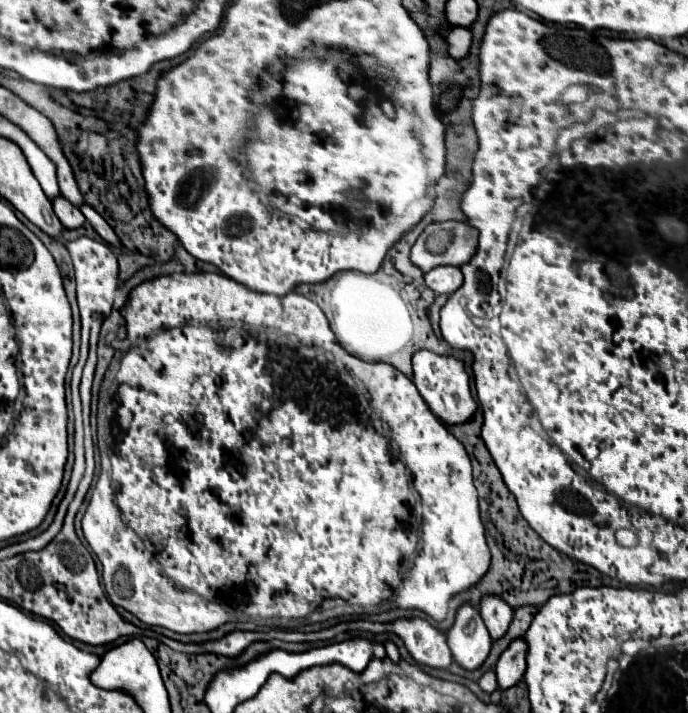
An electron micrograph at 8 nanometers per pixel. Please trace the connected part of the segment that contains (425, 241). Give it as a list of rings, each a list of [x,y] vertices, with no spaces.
[[[433,222],[413,246],[411,260],[429,272],[435,266],[463,266],[477,252],[479,232],[467,222]]]

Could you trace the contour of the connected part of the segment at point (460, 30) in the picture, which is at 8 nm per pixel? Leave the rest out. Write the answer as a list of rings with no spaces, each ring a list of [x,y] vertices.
[[[453,26],[449,36],[447,36],[447,46],[449,46],[449,54],[453,58],[465,58],[471,46],[471,30],[463,28],[463,26]]]

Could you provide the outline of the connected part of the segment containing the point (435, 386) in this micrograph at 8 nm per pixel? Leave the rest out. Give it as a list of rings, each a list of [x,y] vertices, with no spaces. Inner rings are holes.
[[[417,350],[411,358],[413,364],[413,384],[419,390],[421,398],[425,400],[425,404],[429,406],[429,410],[447,426],[455,426],[455,424],[463,424],[469,422],[475,412],[477,412],[477,404],[471,396],[471,388],[469,388],[469,374],[465,370],[465,362],[453,358],[453,356],[443,356],[443,354],[435,354],[431,350]]]

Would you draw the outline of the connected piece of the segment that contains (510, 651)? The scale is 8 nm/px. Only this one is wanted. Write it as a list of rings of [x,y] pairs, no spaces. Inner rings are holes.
[[[523,638],[513,640],[509,644],[509,648],[501,654],[501,658],[499,658],[497,666],[495,666],[499,690],[511,688],[523,678],[523,672],[527,668],[525,658],[527,658],[527,644],[525,644],[525,640]]]

